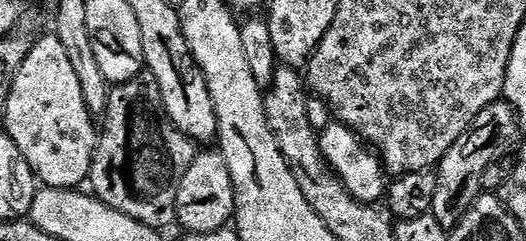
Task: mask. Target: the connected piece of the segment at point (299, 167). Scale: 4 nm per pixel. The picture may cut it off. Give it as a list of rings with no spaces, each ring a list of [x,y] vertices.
[[[280,70],[275,73],[272,87],[267,89],[264,96],[264,108],[276,145],[286,158],[289,168],[297,174],[304,171],[311,177],[321,175],[322,155],[317,129],[312,129],[312,120],[308,117],[308,100],[310,96],[301,73],[296,70]]]

